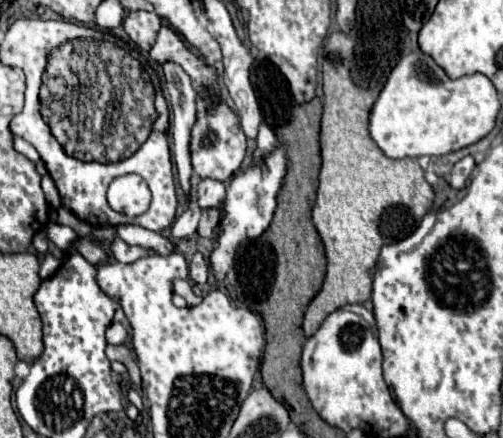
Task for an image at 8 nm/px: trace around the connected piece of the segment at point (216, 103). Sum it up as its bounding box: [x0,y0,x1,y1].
[149,26,247,182]

